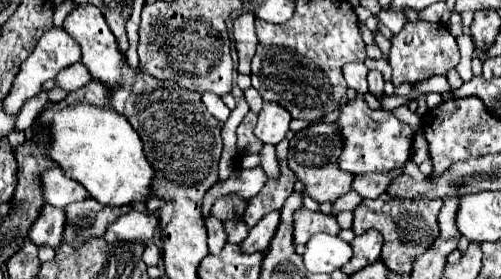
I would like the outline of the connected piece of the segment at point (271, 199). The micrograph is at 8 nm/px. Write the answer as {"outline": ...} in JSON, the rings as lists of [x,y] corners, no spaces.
{"outline":[[[282,140],[276,146],[276,154],[278,154],[282,176],[278,180],[268,178],[268,182],[258,192],[258,196],[254,196],[254,198],[248,200],[246,214],[242,216],[242,220],[248,224],[248,228],[252,228],[268,212],[280,210],[282,204],[284,204],[284,200],[292,194],[292,188],[294,188],[296,178],[294,178],[294,172],[286,166],[286,150],[288,150],[288,140]]]}

